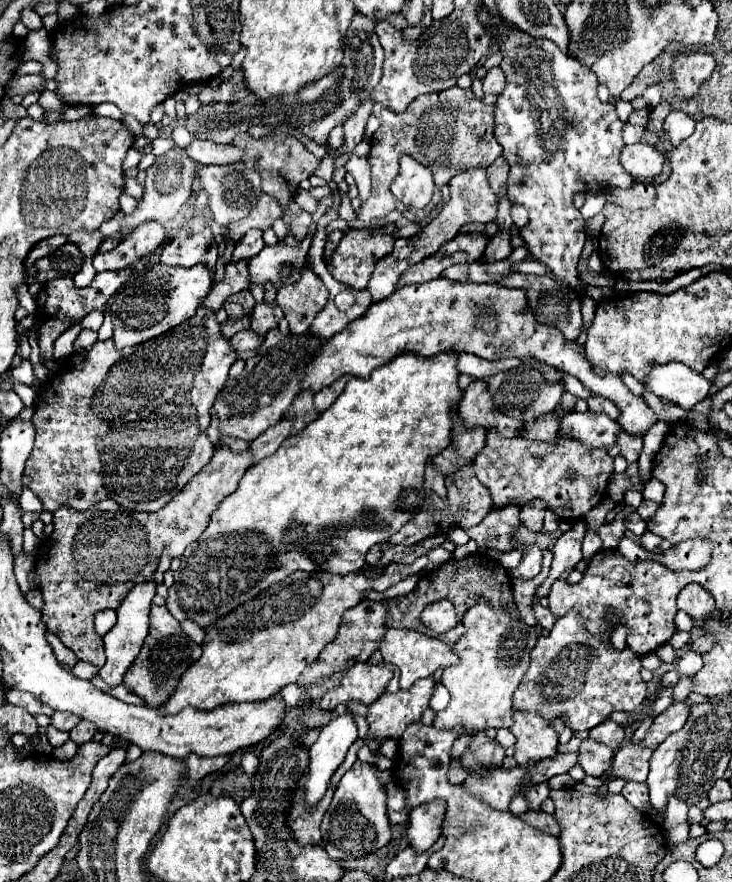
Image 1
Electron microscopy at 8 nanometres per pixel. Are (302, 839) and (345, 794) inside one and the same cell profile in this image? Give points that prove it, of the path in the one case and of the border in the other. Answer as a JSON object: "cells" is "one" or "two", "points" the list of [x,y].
{"cells":"two","points":[[322,845],[322,832],[320,829],[320,825],[323,816],[325,815],[325,812],[329,809],[334,794],[334,790]]}

